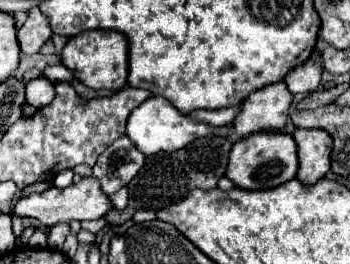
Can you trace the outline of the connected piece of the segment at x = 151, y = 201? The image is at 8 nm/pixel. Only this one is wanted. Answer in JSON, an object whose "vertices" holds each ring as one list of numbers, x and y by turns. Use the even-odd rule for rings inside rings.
{"vertices":[[208,136,192,142,188,148,182,148,182,152,170,152,170,154,156,154,150,156,140,170,140,176,128,184,128,206,122,212,112,212,108,218,114,224,124,224,132,218,132,212,136,210,160,210,168,204,184,200,194,188,200,190,212,190,216,188,218,180,224,176,228,166,228,152,232,148,232,142,228,138,220,136]]}

